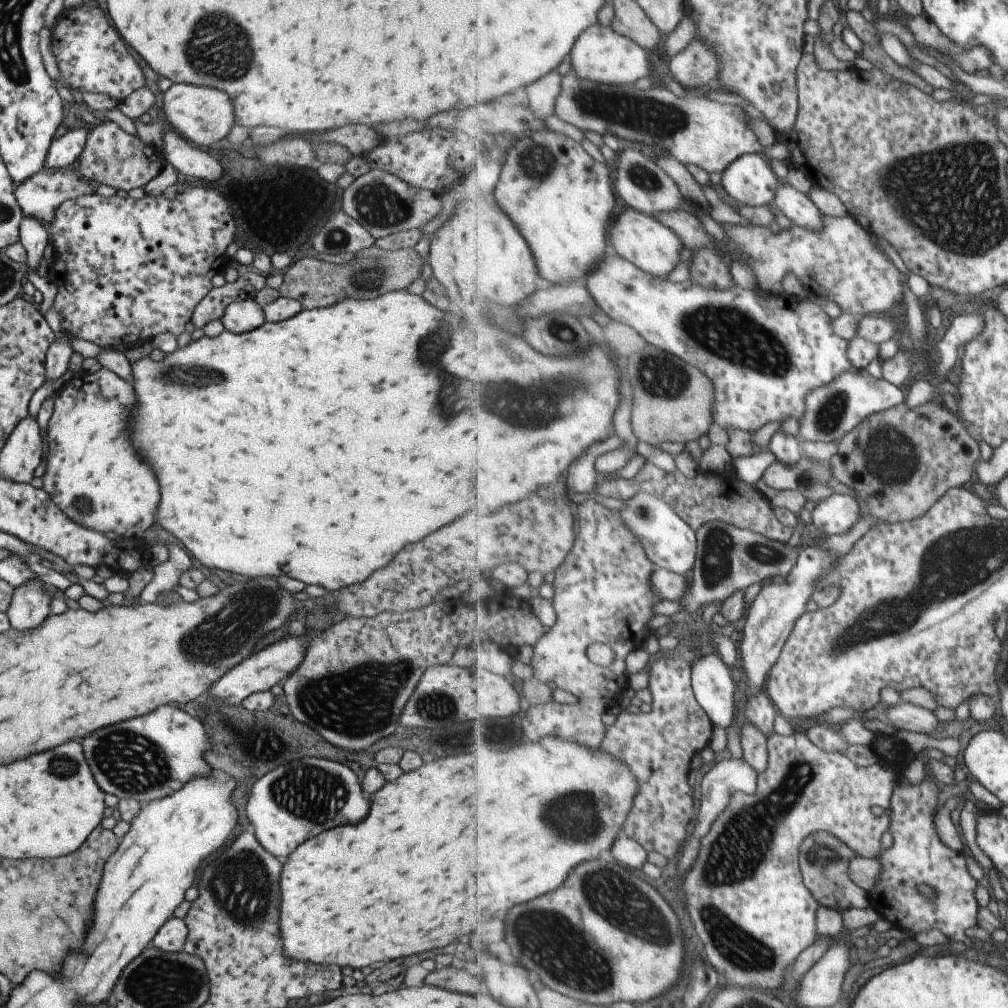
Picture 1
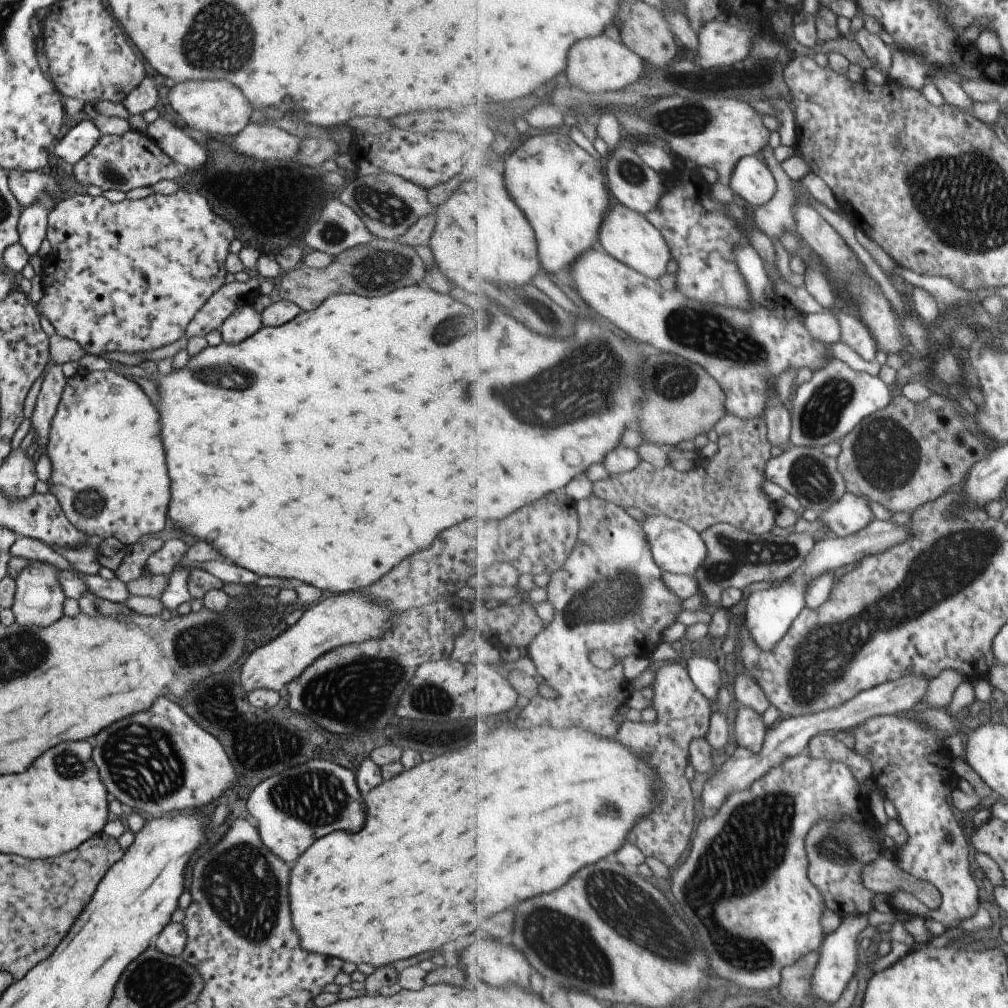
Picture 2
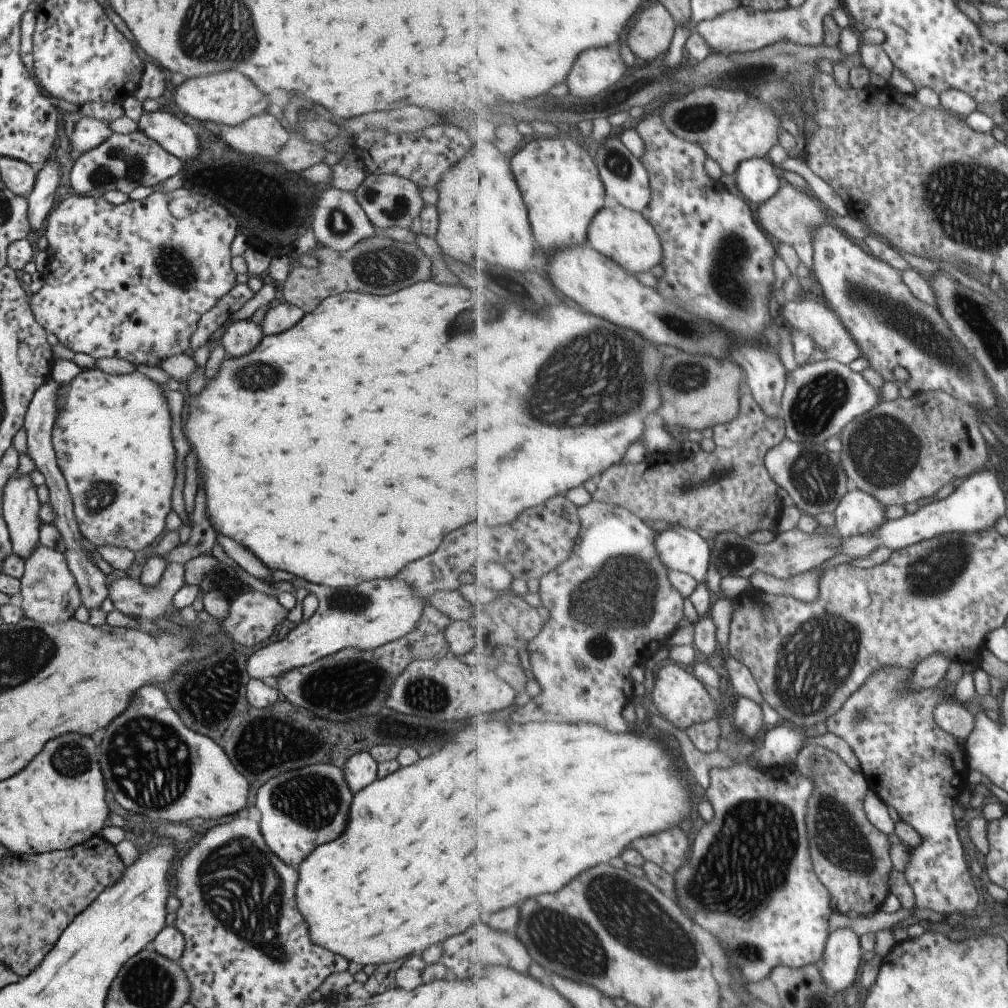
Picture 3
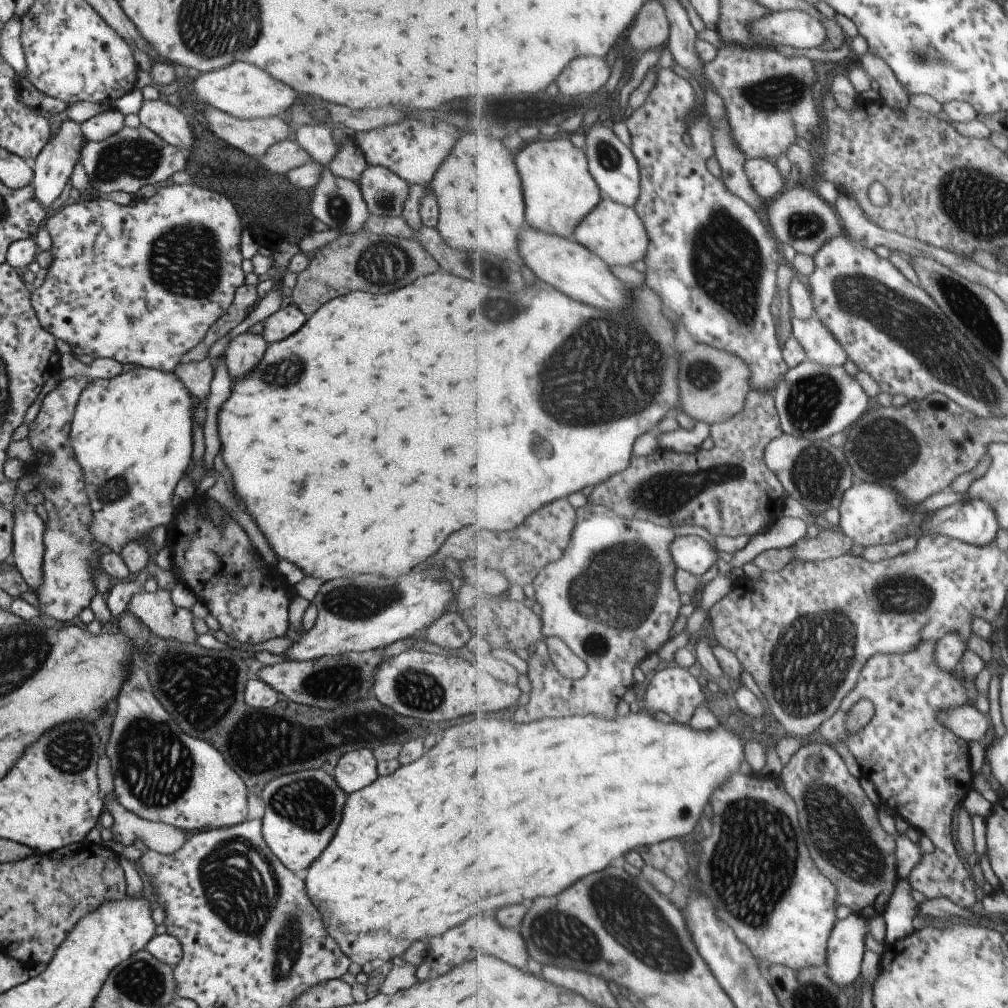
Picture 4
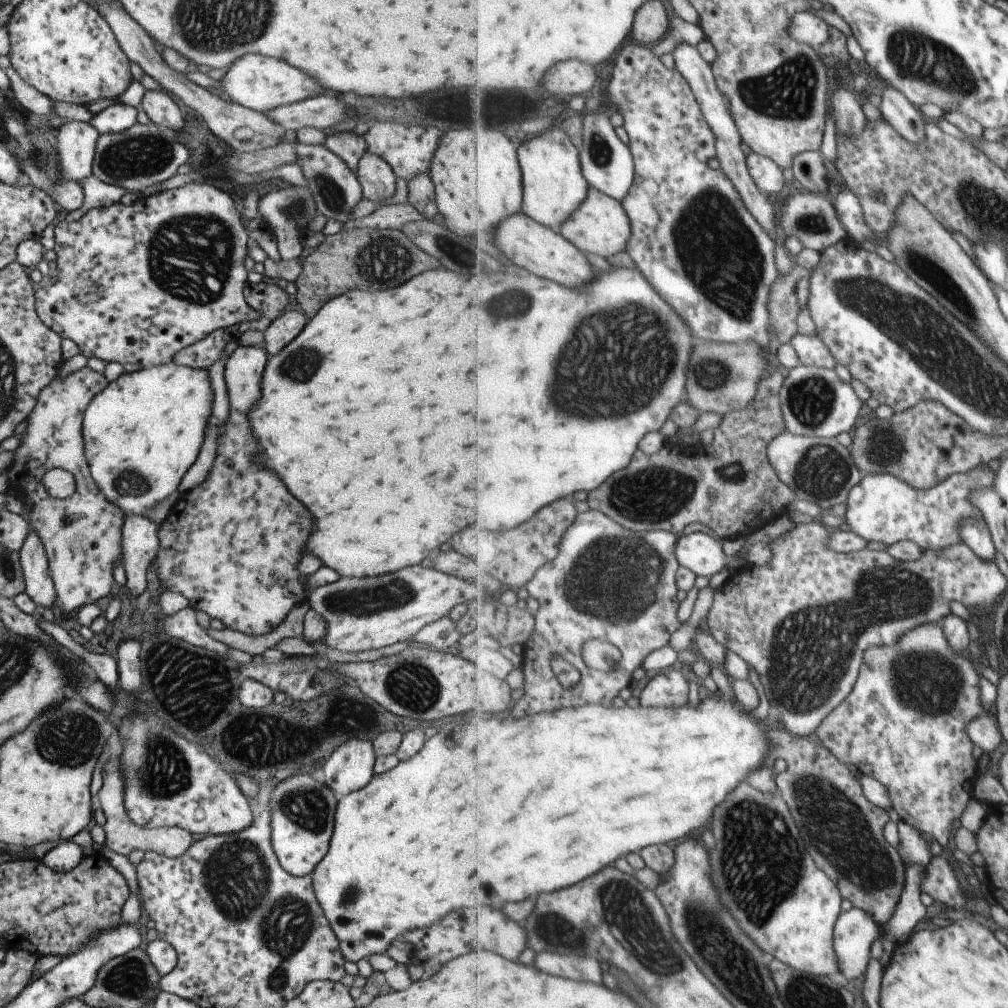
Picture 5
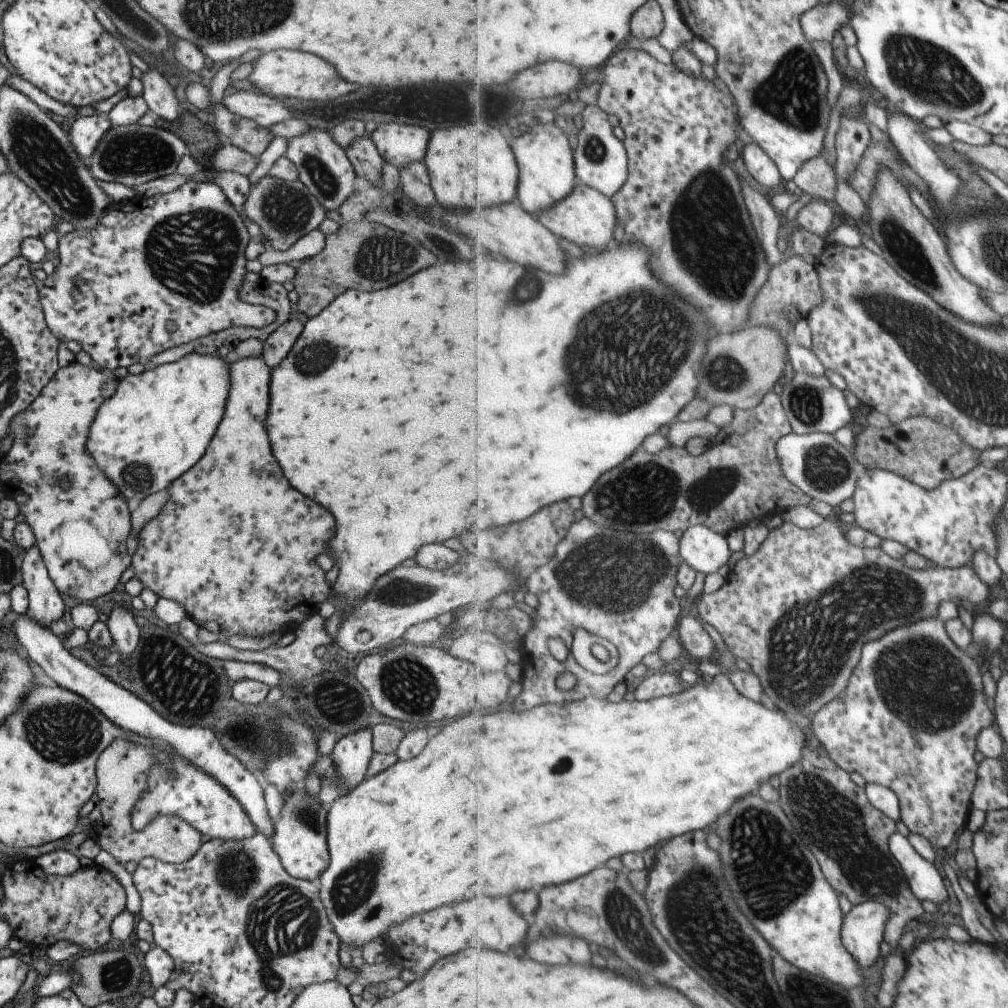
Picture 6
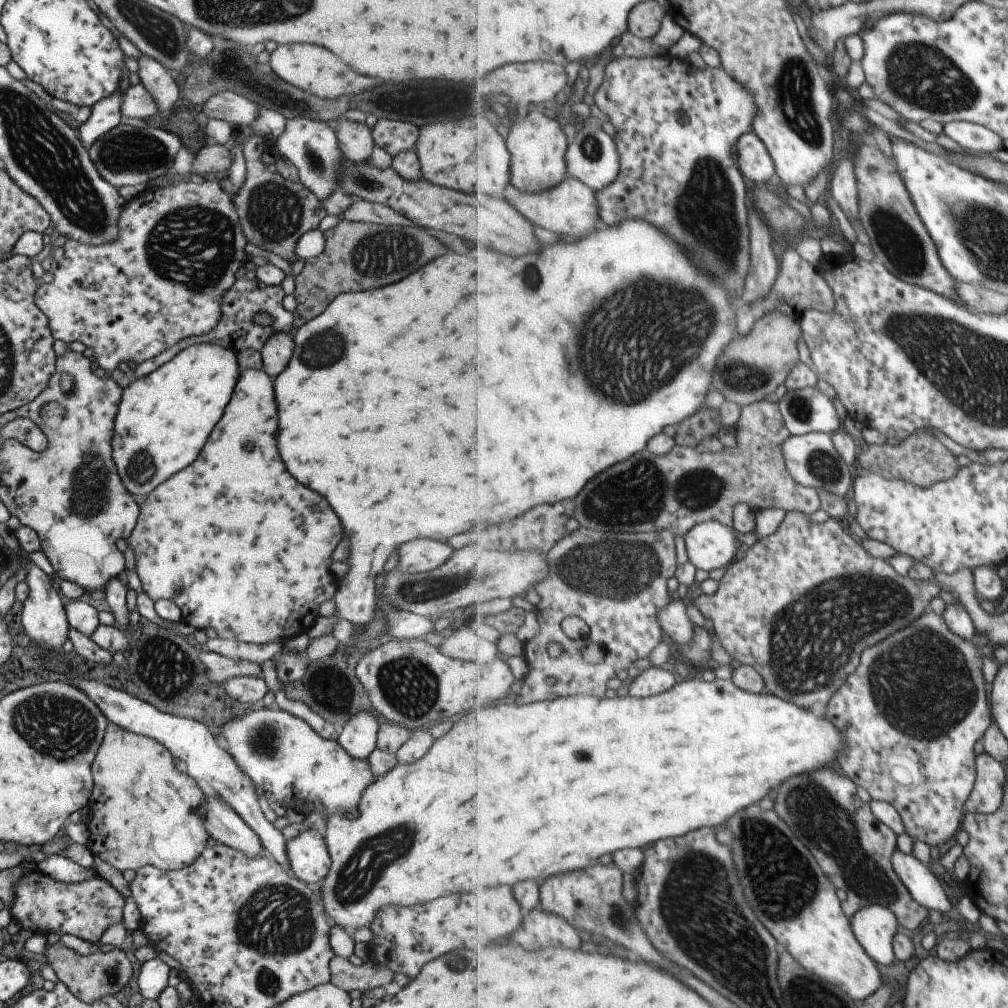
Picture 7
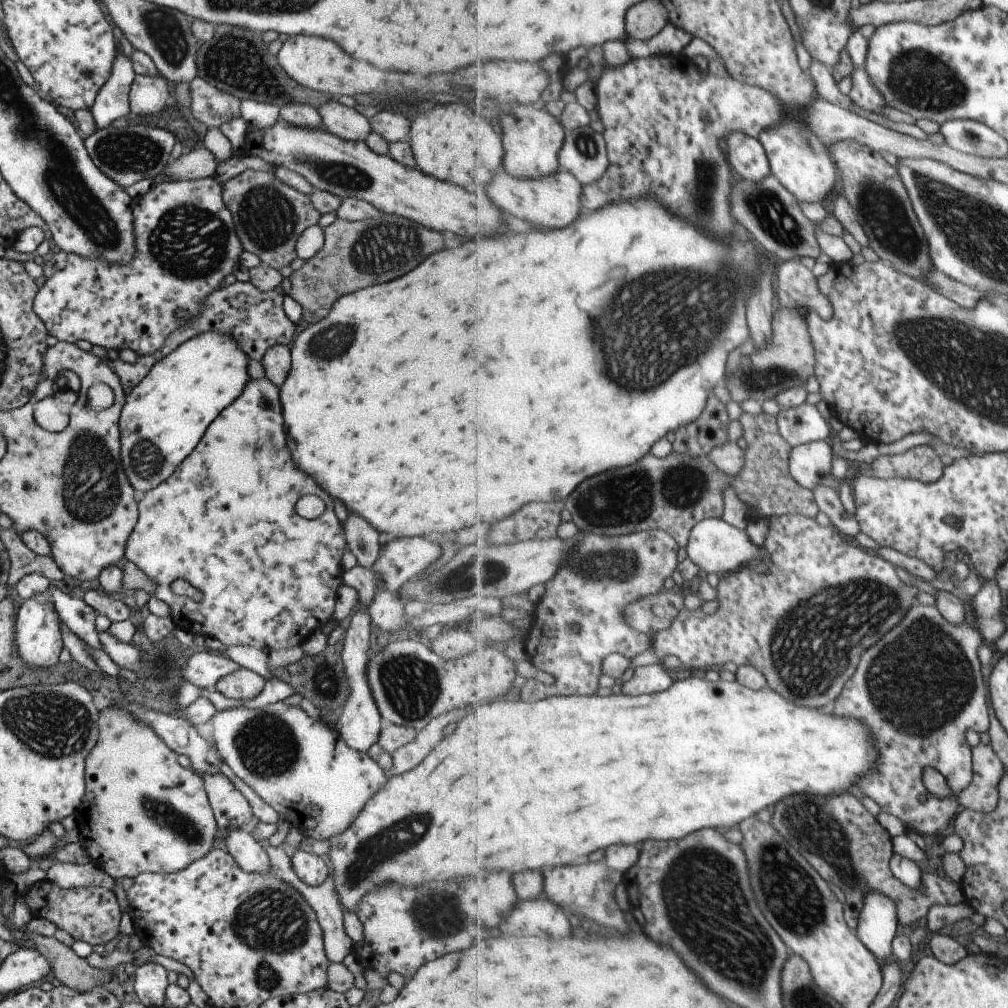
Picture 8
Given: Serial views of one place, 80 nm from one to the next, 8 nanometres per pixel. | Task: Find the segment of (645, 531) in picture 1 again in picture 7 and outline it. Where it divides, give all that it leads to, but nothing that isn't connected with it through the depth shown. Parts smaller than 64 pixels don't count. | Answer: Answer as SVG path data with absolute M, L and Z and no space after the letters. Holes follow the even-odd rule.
M701 521L685 536L688 560L697 568L711 572L731 565L739 552L737 530L719 521Z

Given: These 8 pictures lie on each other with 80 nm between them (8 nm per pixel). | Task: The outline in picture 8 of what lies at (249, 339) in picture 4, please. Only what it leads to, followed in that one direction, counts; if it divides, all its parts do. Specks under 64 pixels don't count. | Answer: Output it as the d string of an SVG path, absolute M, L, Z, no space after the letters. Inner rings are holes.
M249 379L240 396L213 419L211 426L205 430L201 442L197 442L197 446L179 463L179 466L163 482L149 489L143 498L136 502L136 505L138 515L133 530L130 530L126 540L124 557L152 580L153 595L169 607L170 618L176 628L176 633L183 637L200 634L205 639L215 638L225 646L253 646L269 652L280 648L293 648L297 644L301 645L303 640L313 631L319 631L322 626L333 619L333 606L335 606L335 599L337 598L337 588L342 585L343 571L339 567L339 560L341 560L341 556L346 549L342 526L333 514L333 506L331 506L331 500L327 498L325 490L321 492L315 486L315 482L301 468L297 468L293 464L293 460L291 460L291 456L285 448L285 432L283 432L283 424L281 424L281 408L279 408L279 398L277 398L277 387L267 379ZM303 494L319 496L325 504L323 514L313 518L313 520L301 520L295 526L291 524L291 528L289 528L287 526L289 516L295 514L295 502ZM177 578L185 580L201 592L203 598L201 598L199 604L188 597L175 596L171 592L169 586Z

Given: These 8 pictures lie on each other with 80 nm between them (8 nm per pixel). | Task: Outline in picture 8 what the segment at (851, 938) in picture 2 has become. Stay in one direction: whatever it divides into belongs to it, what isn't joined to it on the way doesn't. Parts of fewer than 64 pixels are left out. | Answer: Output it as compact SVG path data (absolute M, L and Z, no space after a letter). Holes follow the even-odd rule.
M869 889L858 918L860 939L884 962L893 958L893 940L900 925L896 902L879 889Z

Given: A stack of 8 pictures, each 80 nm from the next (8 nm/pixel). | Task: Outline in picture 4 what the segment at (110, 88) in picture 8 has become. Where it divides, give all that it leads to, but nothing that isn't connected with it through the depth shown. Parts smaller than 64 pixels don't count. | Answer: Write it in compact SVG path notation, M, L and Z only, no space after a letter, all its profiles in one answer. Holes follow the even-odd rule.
M65 117L56 133L49 138L33 162L33 176L30 184L34 190L34 197L46 209L63 192L65 182L69 180L75 163L81 163L81 151L86 143L86 138L82 135L79 125L79 123Z

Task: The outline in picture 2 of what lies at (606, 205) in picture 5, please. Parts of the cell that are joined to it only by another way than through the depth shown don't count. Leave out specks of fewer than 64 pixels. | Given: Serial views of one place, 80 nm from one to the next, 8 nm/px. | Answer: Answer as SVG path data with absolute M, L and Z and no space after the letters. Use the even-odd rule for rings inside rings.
M616 202L605 215L599 233L599 246L613 258L632 266L637 272L656 279L667 272L667 264L673 264L672 252L664 233L648 219L648 215L637 212L624 204Z

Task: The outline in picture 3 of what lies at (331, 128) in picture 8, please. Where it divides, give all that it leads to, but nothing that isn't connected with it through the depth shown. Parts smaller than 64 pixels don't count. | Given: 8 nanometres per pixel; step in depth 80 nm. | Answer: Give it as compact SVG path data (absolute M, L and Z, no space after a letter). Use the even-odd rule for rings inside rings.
M379 170L367 172L357 190L352 193L362 211L368 216L369 222L380 229L388 226L412 228L417 223L418 214L423 205L418 195L418 186L413 182L402 176Z

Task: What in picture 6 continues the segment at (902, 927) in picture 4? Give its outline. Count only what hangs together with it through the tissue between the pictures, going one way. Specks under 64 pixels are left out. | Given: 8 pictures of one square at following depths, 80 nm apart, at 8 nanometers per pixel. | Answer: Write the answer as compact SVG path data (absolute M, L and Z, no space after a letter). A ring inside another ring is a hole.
M897 832L889 838L889 854L901 865L913 896L921 902L929 900L935 905L948 902L949 892L941 874L937 873L932 862L925 860L913 848L909 837Z

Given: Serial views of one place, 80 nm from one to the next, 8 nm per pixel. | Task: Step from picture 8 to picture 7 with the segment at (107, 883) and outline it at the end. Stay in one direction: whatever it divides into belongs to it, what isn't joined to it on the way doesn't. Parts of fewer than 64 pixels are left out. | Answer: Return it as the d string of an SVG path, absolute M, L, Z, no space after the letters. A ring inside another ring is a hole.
M54 854L36 866L41 873L53 880L67 884L80 883L98 876L93 866L81 867L67 858Z

